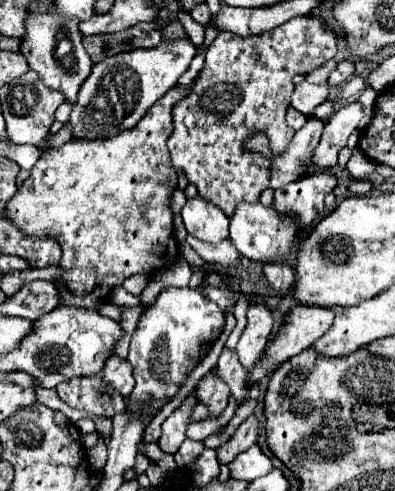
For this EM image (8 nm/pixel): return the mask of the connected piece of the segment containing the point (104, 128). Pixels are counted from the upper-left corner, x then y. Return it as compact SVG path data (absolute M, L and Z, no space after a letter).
M179 39L175 43L161 43L155 49L131 49L117 53L95 63L91 75L79 87L77 101L67 121L73 139L109 139L135 127L149 107L187 71L195 57L195 49L197 47L189 39Z

